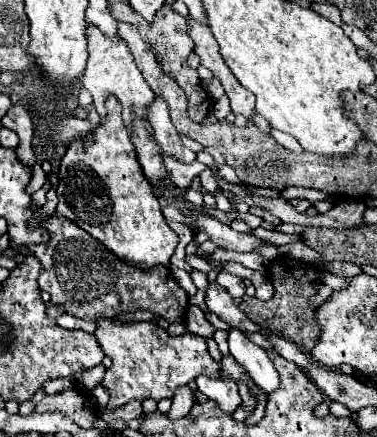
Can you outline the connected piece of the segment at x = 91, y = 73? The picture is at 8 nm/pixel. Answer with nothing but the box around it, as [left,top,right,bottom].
[82,26,156,130]

